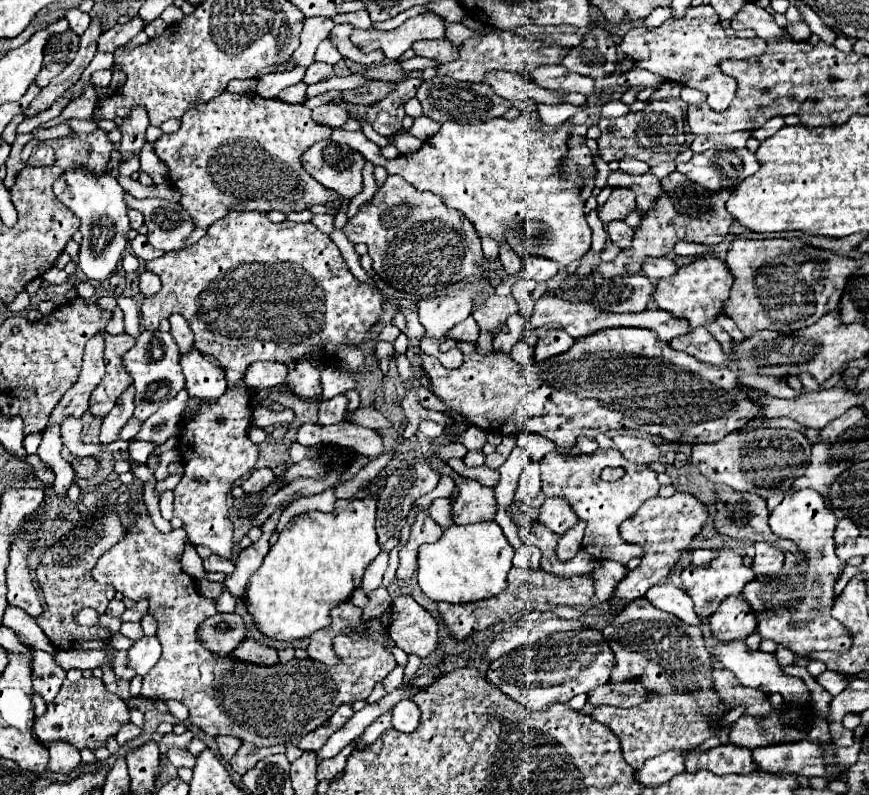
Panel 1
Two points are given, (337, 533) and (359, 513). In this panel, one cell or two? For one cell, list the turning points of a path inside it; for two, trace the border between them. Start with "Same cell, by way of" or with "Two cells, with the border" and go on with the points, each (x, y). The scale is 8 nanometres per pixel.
Same cell, by way of (360, 514)

